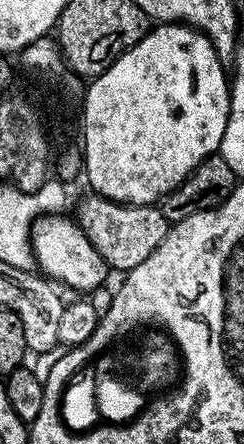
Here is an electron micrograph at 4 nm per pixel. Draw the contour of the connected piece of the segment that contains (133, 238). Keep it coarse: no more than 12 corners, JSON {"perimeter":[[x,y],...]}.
{"perimeter":[[81,198],[74,219],[109,269],[162,246],[159,207]]}

